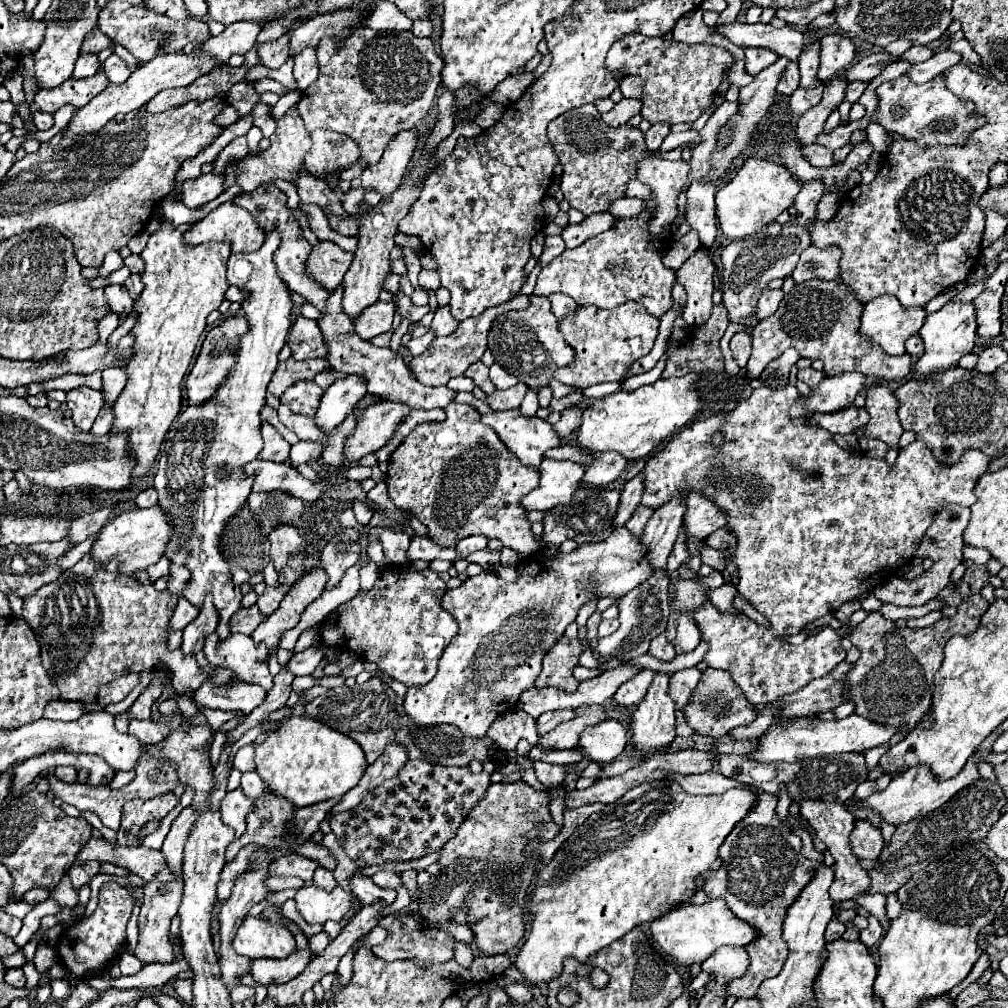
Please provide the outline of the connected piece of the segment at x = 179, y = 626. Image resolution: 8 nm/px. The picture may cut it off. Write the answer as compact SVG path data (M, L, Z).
M179 598L177 608L175 608L175 612L173 612L173 618L171 618L171 626L169 626L169 630L173 630L173 632L175 632L175 630L183 630L191 620L195 620L197 614L199 614L199 608L191 606L189 600Z

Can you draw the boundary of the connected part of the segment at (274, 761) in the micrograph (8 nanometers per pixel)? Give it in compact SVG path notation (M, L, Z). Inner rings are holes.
M305 714L291 716L279 730L271 732L267 740L255 748L255 764L267 788L293 802L295 808L343 796L343 792L359 782L367 768L365 754L355 740Z

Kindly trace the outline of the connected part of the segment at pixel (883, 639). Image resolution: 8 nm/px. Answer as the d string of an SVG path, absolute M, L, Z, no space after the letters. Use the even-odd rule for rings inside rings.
M973 594L957 608L951 620L941 618L933 626L919 630L897 628L895 622L885 620L879 612L871 612L851 634L851 642L861 650L861 658L847 676L847 684L851 686L849 700L857 706L855 714L879 724L905 726L911 730L931 704L933 676L943 662L943 644L947 644L951 636L965 636L977 628L987 608L987 600L983 600L981 594ZM879 680L883 680L883 686Z

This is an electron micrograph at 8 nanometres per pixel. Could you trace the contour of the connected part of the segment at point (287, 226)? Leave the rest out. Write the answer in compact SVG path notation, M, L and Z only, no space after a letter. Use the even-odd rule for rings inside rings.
M265 184L265 186L259 186L255 192L251 194L241 194L233 200L235 204L243 206L245 210L249 210L253 214L253 218L259 222L259 228L263 232L271 232L271 230L277 230L281 234L281 246L279 250L275 252L275 264L277 264L277 270L279 270L279 276L285 280L285 284L299 296L303 296L307 302L311 302L319 312L323 312L323 308L327 308L327 296L331 294L327 288L323 288L317 280L311 280L311 276L307 274L307 268L305 268L305 262L307 262L307 256L311 252L311 246L305 242L303 238L303 232L299 228L299 222L297 218L289 212L289 208L285 206L287 202L287 196L275 186L275 184Z

